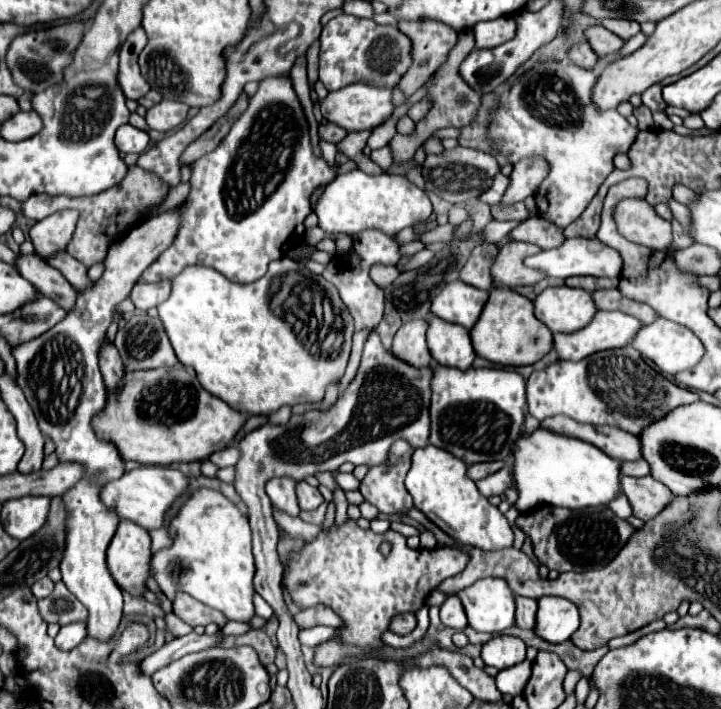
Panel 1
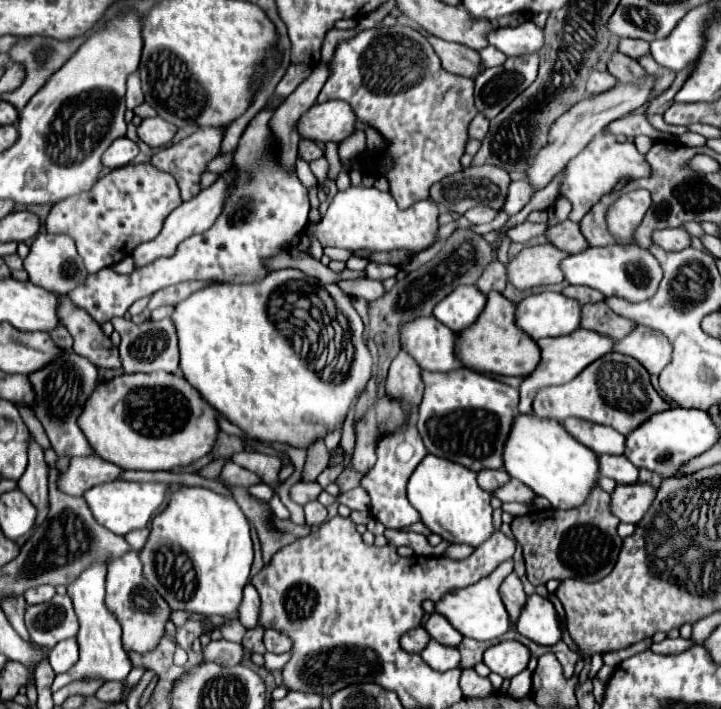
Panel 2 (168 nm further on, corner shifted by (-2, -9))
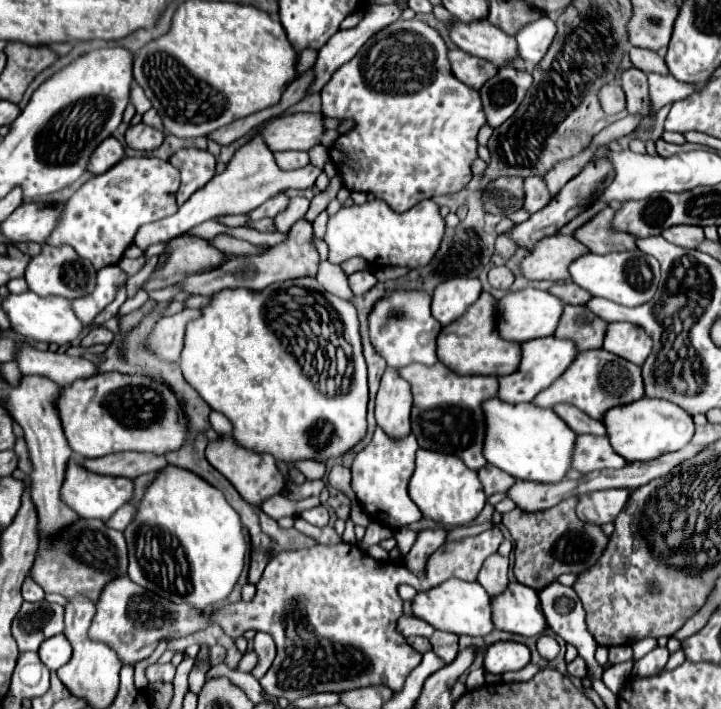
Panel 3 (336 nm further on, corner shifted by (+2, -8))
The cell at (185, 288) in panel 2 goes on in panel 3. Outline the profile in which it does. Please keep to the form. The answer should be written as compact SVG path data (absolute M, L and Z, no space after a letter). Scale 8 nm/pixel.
M302 217L292 225L292 229L288 233L288 239L284 243L268 249L268 253L254 255L254 257L234 257L218 269L190 275L176 285L186 295L204 295L204 297L208 297L212 293L218 293L226 287L248 287L248 289L254 289L254 291L262 291L264 287L268 287L276 281L296 279L296 277L304 277L304 275L316 275L318 261L320 261L320 257L318 257L316 249L312 247L312 223L306 217Z

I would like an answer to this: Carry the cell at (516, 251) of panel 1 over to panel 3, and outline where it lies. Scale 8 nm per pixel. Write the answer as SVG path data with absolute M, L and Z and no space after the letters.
M552 235L540 239L532 251L522 259L520 271L526 279L546 279L546 281L568 281L568 265L588 249L574 237Z

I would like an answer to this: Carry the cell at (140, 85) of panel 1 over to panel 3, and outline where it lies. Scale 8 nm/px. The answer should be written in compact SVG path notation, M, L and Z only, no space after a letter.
M134 85L134 87L132 87L130 103L136 107L136 111L138 111L140 115L152 107L152 105L150 105L150 101L148 101L148 97L146 97L146 95L144 95L144 91L140 89L140 85Z

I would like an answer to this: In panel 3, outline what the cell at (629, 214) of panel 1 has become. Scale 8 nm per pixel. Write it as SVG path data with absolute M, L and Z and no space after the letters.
M674 225L662 231L662 237L678 247L696 249L704 241L704 231L702 227L696 227L696 225Z

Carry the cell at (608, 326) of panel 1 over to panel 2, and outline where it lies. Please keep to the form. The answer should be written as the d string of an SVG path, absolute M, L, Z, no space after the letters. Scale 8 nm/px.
M576 330L568 336L556 336L556 338L542 338L536 340L536 344L540 346L540 364L534 368L534 372L530 376L526 376L518 388L520 392L520 404L518 404L518 412L520 414L532 414L532 400L538 394L540 388L546 386L560 386L570 382L572 378L576 378L588 364L592 364L594 360L598 360L600 356L608 354L612 350L612 342L610 338L598 334L598 332L590 332L590 330Z

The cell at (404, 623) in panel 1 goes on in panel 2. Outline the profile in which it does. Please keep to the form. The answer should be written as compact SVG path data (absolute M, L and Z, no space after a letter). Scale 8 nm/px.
M422 626L406 632L406 634L402 636L402 640L400 640L402 648L404 648L406 652L414 652L414 654L420 654L420 652L428 646L428 642L430 642L430 636L428 636L428 632L426 632Z

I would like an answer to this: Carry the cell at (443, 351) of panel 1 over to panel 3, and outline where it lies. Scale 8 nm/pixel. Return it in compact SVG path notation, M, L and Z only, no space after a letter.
M394 291L376 303L368 319L372 345L386 359L388 367L400 369L410 363L422 363L430 367L438 363L436 337L442 331L442 325L430 315L430 295L424 291Z

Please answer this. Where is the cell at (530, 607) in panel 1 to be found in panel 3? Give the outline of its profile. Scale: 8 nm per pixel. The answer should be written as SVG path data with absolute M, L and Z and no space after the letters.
M490 555L480 573L478 573L478 583L488 591L490 597L502 595L508 587L508 559L502 555Z

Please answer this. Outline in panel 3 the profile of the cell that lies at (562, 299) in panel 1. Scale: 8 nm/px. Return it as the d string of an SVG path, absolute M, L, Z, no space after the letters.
M528 287L528 289L516 291L516 293L508 293L508 295L504 295L498 301L498 309L496 309L498 333L504 339L518 341L518 343L524 343L524 341L530 341L530 339L538 339L538 337L554 335L554 331L556 331L556 327L560 323L562 311L564 311L564 303L558 297L550 295L548 291L540 291L540 289Z

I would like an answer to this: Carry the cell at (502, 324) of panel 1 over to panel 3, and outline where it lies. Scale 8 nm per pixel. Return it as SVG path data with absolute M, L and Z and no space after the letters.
M482 293L478 301L462 315L462 319L442 327L438 335L438 359L452 369L458 375L494 375L504 377L518 369L518 363L522 359L522 347L520 343L506 341L500 337L496 329L496 299L490 293Z

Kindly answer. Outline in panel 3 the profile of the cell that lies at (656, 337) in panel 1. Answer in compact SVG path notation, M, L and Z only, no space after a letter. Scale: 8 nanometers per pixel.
M610 323L604 349L632 361L634 365L642 365L652 351L652 339L646 335L646 331L642 331L642 327L632 323Z

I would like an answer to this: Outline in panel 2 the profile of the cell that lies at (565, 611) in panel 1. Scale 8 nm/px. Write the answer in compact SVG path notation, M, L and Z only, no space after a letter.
M530 594L526 598L526 604L524 604L514 628L522 636L526 636L532 642L538 642L542 646L552 646L558 640L562 640L558 612L556 612L554 604L540 594Z

